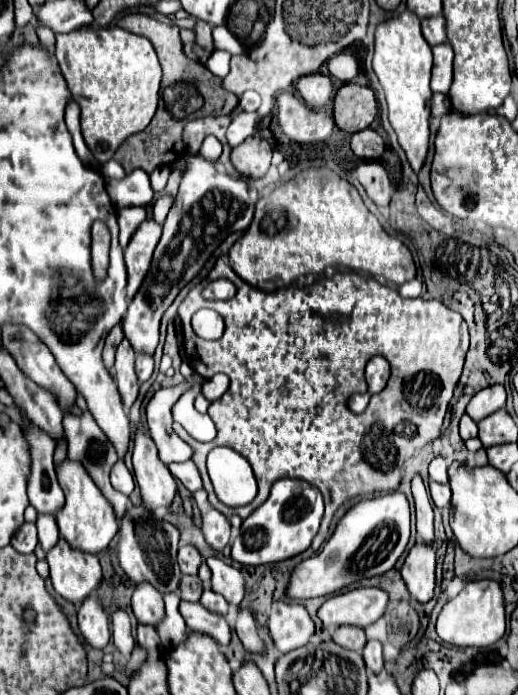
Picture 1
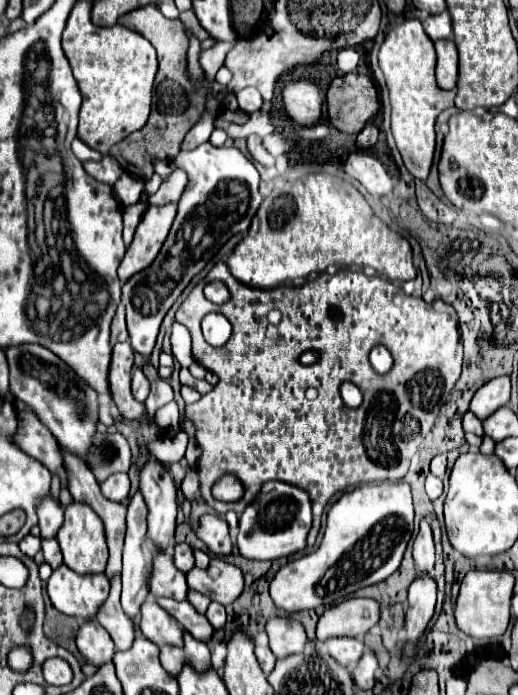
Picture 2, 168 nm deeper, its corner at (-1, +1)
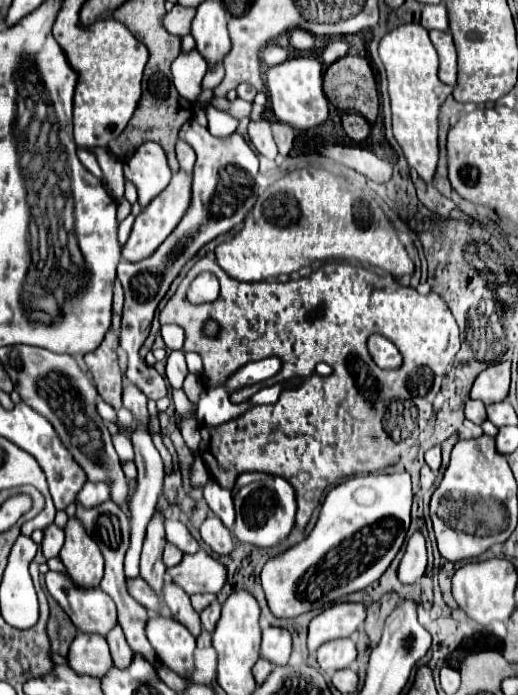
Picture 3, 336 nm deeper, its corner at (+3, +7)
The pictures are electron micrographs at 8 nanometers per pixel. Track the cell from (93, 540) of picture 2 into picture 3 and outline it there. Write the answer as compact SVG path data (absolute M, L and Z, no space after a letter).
M69 519L65 527L65 545L61 549L61 559L67 575L79 589L97 589L103 579L103 555L95 541L87 537L83 525Z

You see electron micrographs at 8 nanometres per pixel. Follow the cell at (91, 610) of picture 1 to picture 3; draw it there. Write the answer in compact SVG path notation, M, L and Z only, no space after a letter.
M79 633L69 647L67 665L79 675L103 679L113 667L107 641L103 637Z

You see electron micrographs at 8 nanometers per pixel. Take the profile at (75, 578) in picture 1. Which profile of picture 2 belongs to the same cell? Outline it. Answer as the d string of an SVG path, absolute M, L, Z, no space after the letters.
M61 565L51 573L47 593L57 611L87 621L95 617L95 611L101 607L103 599L107 599L109 579L105 573L79 575Z

